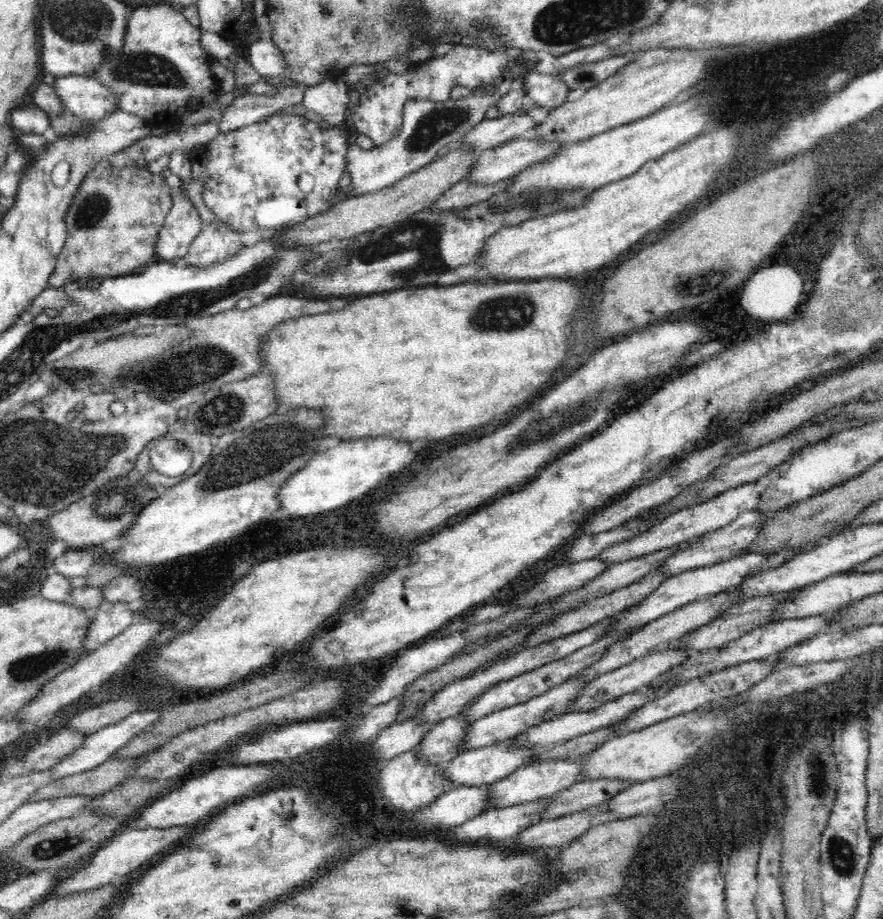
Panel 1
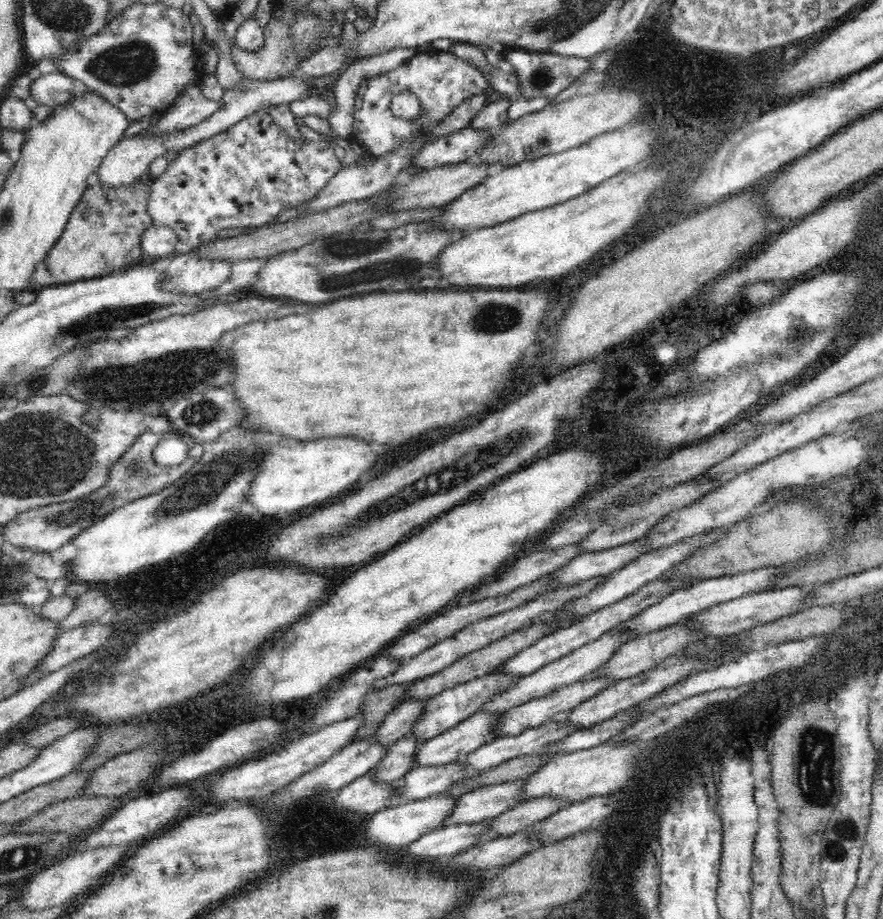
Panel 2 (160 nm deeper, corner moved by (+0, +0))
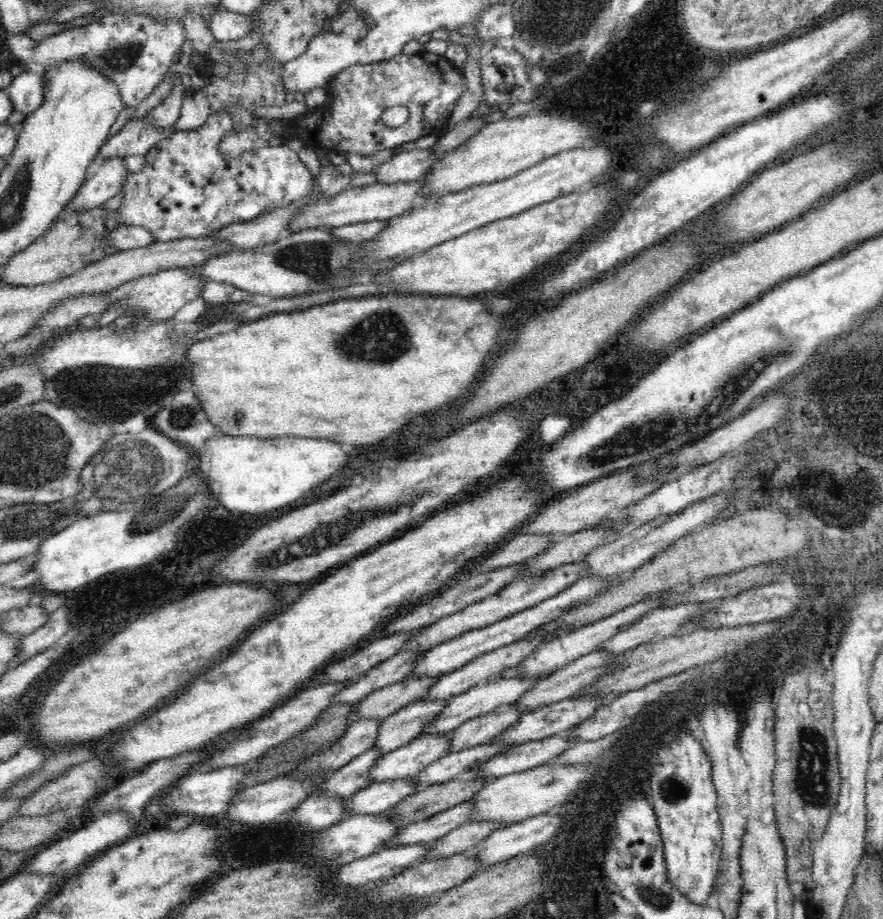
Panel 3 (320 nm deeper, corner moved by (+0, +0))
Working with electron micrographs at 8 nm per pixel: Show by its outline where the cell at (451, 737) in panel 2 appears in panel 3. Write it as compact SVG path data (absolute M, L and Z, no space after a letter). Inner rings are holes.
M428 734L411 740L398 750L386 753L371 767L371 782L388 782L415 777L428 764L450 754L449 735Z

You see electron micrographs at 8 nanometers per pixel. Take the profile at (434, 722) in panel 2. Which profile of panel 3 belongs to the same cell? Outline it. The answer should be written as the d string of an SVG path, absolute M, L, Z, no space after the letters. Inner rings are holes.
M418 700L383 718L373 748L390 753L420 737L422 727L431 723L446 703L447 700Z

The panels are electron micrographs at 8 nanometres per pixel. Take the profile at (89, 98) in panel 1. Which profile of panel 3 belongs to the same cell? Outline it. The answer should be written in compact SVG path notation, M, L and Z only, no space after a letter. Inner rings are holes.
M30 70L15 73L5 91L15 110L26 115L33 113L44 100L43 75Z

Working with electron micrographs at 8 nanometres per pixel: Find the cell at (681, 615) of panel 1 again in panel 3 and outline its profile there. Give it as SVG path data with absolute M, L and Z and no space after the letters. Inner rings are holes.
M521 675L516 676L516 678L513 676L502 677L472 687L462 694L451 696L443 706L440 714L431 723L422 727L423 731L421 732L421 736L449 733L451 730L458 728L460 723L466 722L469 718L480 716L481 714L486 714L492 711L497 712L500 706L508 706L515 700L518 700L524 692L533 687L533 684L536 681L541 681L542 677L544 676L536 676L536 678L532 678L532 680L528 680L525 676Z

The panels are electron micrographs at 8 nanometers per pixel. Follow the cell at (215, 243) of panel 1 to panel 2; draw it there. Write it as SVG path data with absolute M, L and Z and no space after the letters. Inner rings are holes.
M184 249L166 266L163 272L166 280L160 284L160 289L198 296L226 282L231 268L230 260L202 260L195 252Z

